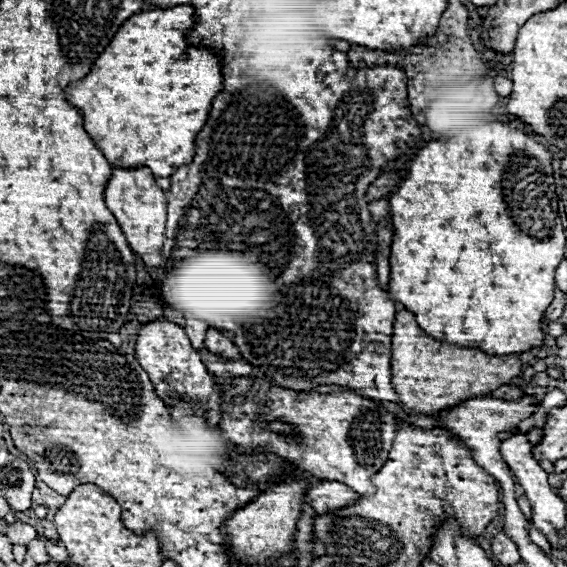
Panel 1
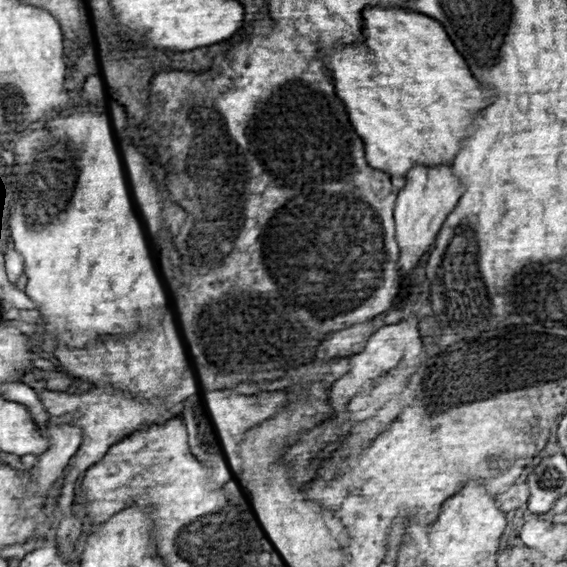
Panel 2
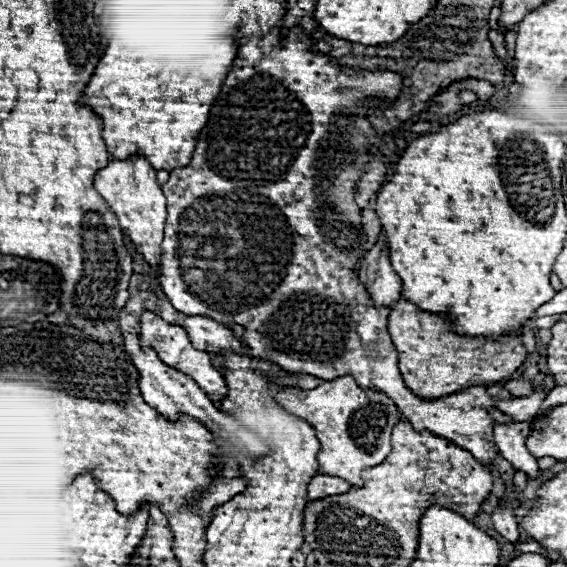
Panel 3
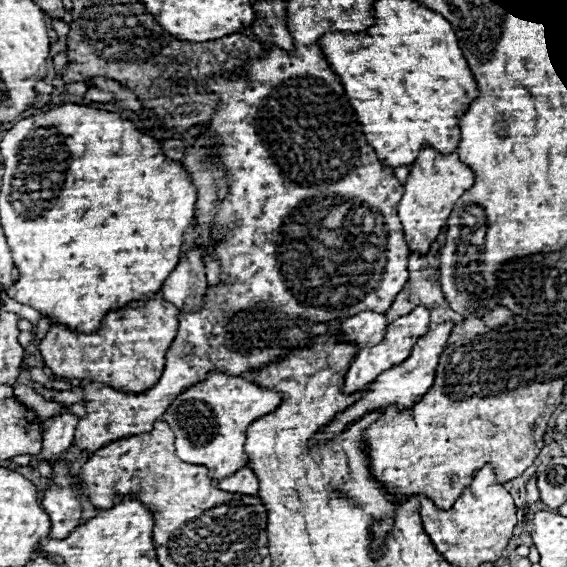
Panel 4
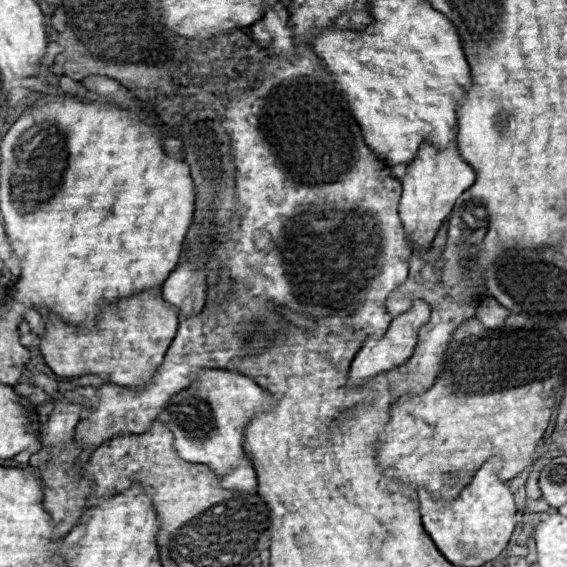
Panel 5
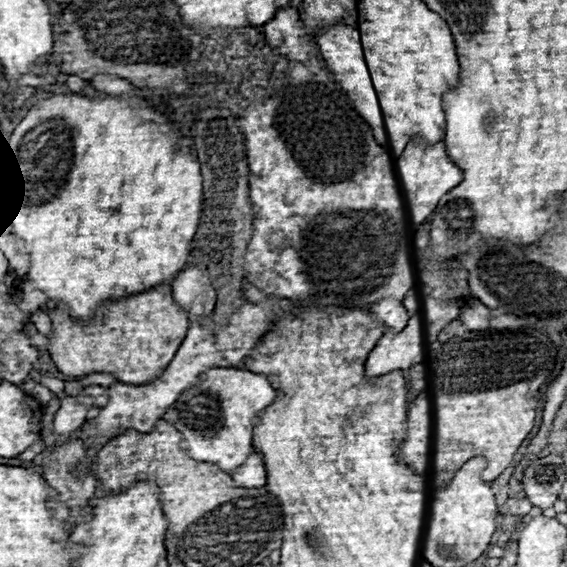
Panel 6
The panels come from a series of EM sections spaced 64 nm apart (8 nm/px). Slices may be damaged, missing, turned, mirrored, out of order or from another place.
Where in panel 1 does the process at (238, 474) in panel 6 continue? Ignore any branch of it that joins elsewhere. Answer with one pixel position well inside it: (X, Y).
(327, 496)

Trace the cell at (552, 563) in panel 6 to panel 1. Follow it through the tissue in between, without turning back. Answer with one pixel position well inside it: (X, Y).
(21, 533)

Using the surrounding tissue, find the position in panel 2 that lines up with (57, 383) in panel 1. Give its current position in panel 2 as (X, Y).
(504, 385)

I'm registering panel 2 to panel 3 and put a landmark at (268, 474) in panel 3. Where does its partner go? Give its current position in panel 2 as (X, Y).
(288, 478)

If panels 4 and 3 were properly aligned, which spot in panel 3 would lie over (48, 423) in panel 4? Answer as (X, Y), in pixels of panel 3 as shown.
(518, 423)

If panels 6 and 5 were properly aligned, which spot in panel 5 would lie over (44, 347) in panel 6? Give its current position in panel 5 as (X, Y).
(37, 348)

